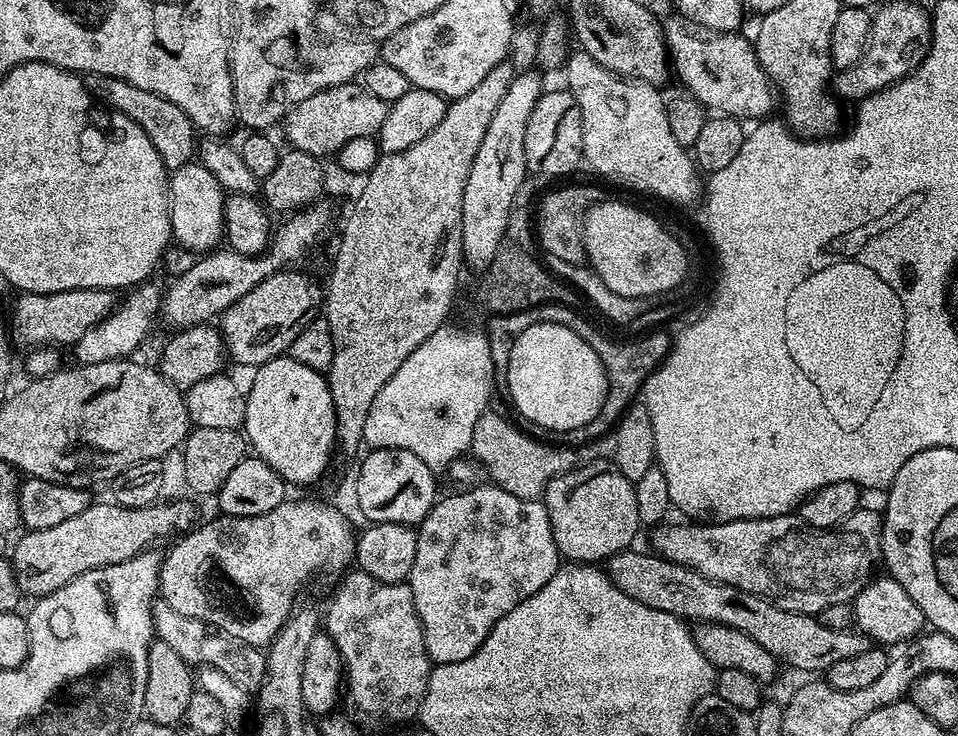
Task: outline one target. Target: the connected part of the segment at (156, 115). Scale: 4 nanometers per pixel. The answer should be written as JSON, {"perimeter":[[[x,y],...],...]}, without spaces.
{"perimeter":[[[89,75],[86,85],[93,101],[103,102],[113,112],[126,114],[126,118],[140,123],[142,130],[146,130],[150,142],[154,142],[154,150],[158,150],[162,162],[169,170],[193,163],[194,153],[198,148],[198,136],[192,127],[190,117],[178,110],[174,102],[153,92],[138,90],[138,86],[130,86],[130,82],[125,80],[110,80],[106,76]]]}

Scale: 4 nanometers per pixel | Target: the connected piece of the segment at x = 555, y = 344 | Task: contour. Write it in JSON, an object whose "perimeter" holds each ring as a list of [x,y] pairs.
{"perimeter":[[[535,324],[530,326],[530,330],[522,330],[522,334],[518,334],[512,341],[512,349],[510,350],[508,362],[508,391],[507,399],[512,399],[512,404],[521,412],[524,420],[529,420],[535,426],[544,427],[548,434],[553,432],[564,432],[570,434],[575,428],[581,428],[589,424],[596,415],[602,410],[602,402],[608,397],[608,379],[606,378],[606,370],[602,366],[602,362],[598,358],[598,354],[594,354],[594,350],[582,338],[578,338],[578,334],[574,334],[574,330],[570,330],[561,324]]]}

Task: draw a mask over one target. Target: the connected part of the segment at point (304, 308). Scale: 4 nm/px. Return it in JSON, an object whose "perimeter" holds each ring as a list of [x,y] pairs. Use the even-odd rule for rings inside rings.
{"perimeter":[[[281,270],[270,274],[266,282],[254,286],[250,294],[238,298],[238,302],[234,302],[234,306],[227,308],[219,317],[218,327],[224,338],[224,350],[231,359],[233,356],[240,364],[259,366],[275,356],[285,355],[300,331],[317,319],[322,308],[321,285],[296,271],[300,270]]]}

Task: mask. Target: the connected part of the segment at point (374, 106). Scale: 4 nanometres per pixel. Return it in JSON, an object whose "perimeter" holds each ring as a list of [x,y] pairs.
{"perimeter":[[[363,83],[330,86],[321,92],[310,94],[306,102],[298,102],[288,109],[288,115],[282,121],[284,136],[292,148],[302,150],[311,156],[331,157],[353,138],[376,136],[382,122],[386,122],[388,106],[382,98],[374,98],[374,94],[367,92]]]}

